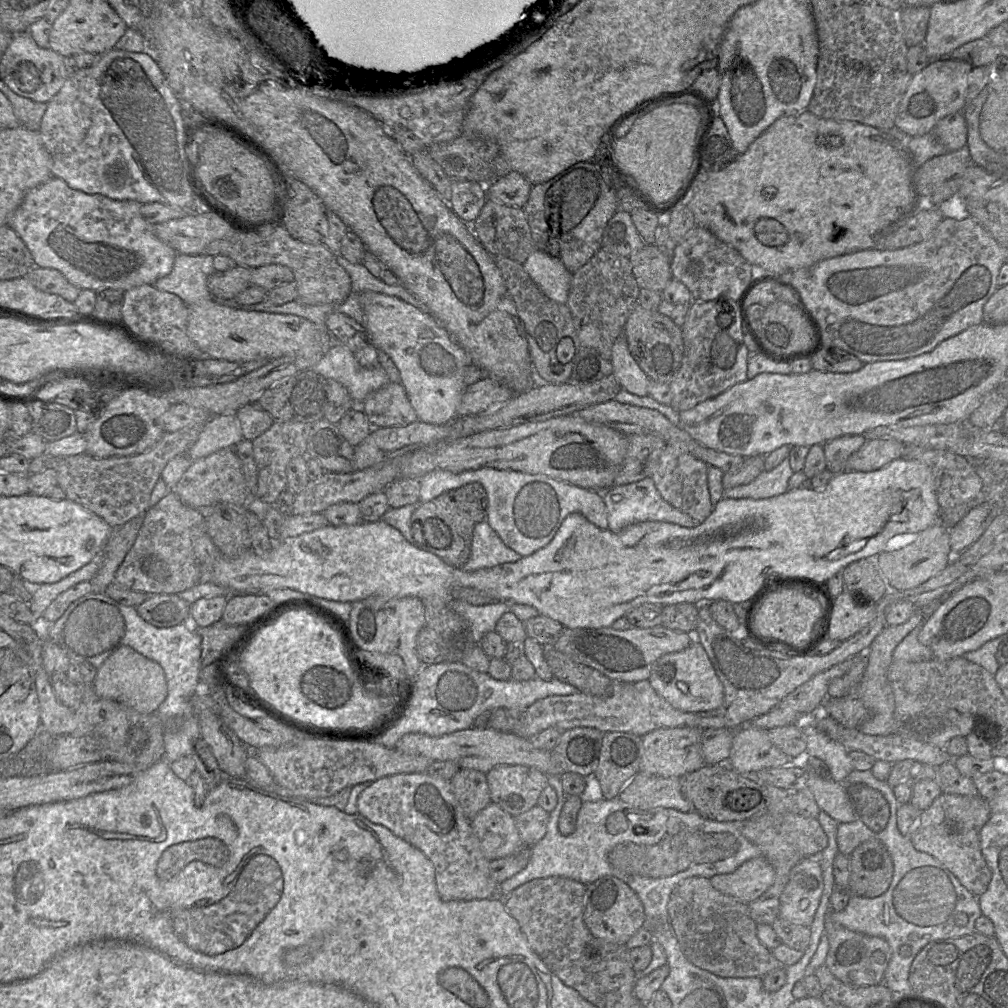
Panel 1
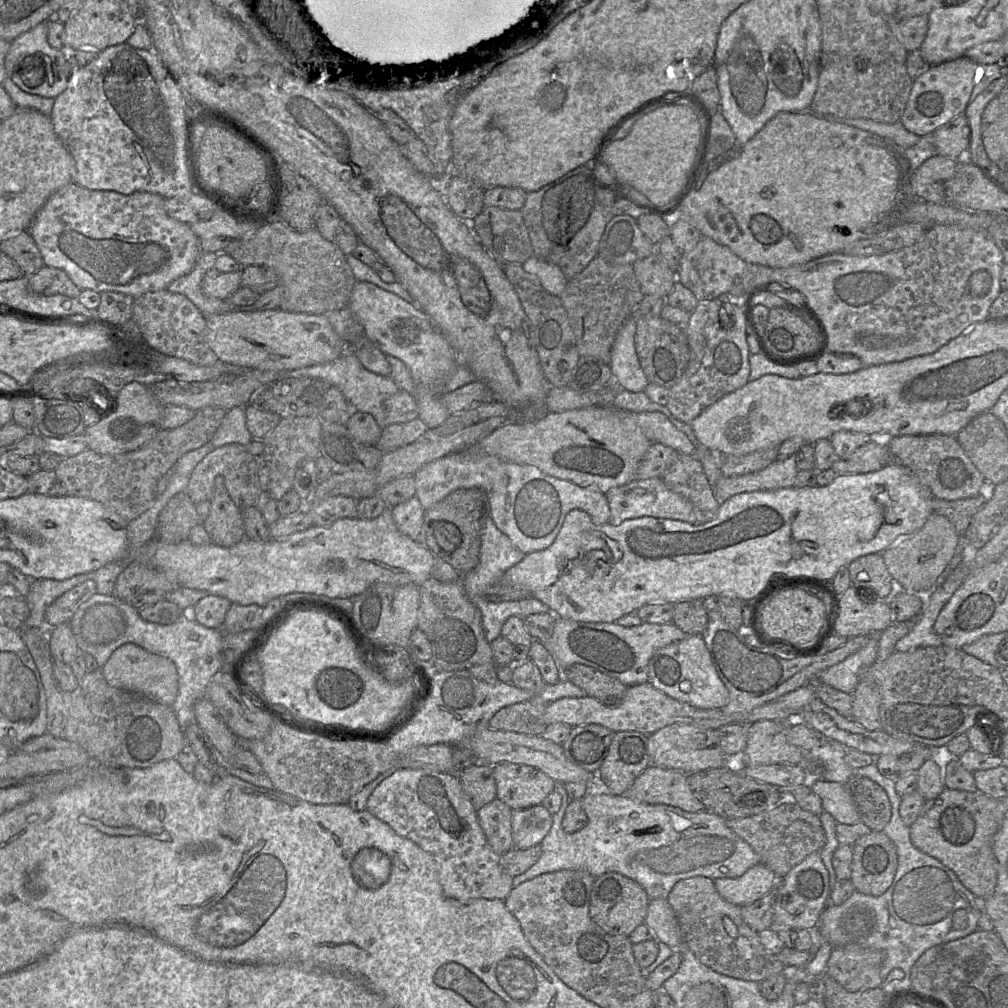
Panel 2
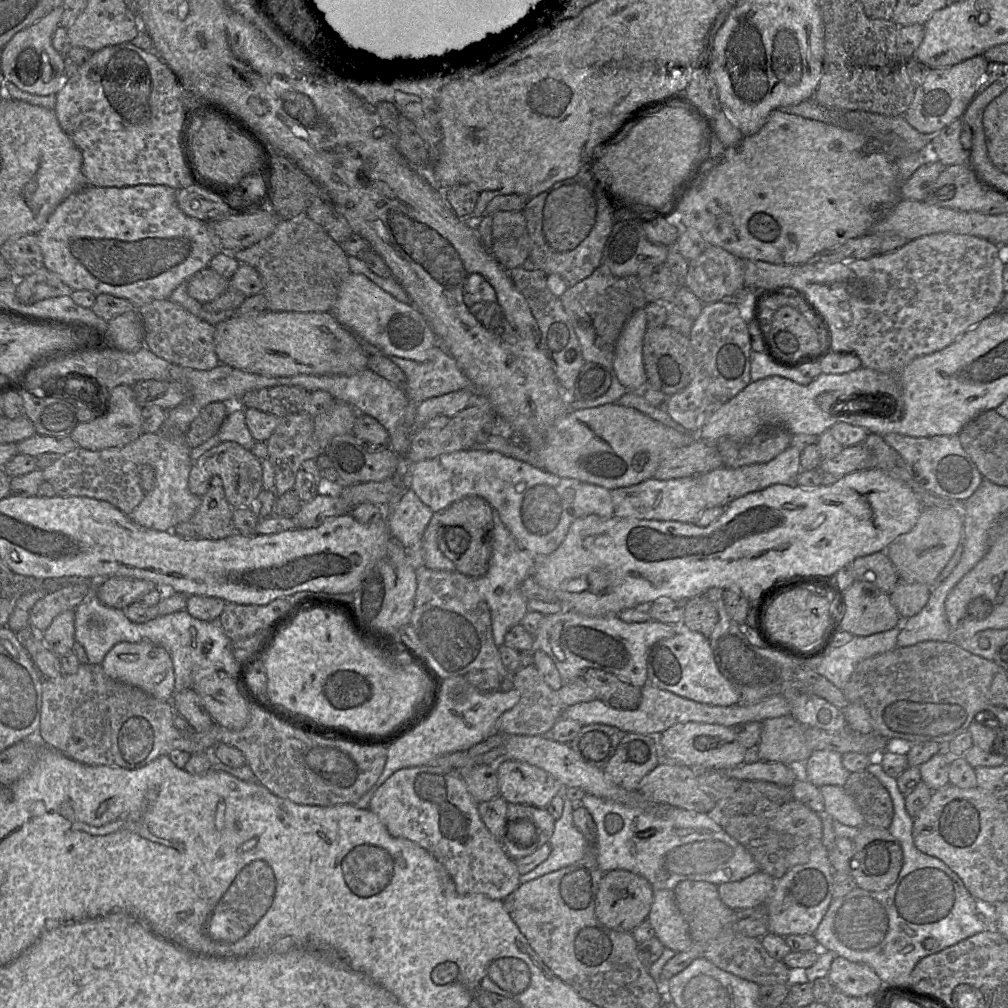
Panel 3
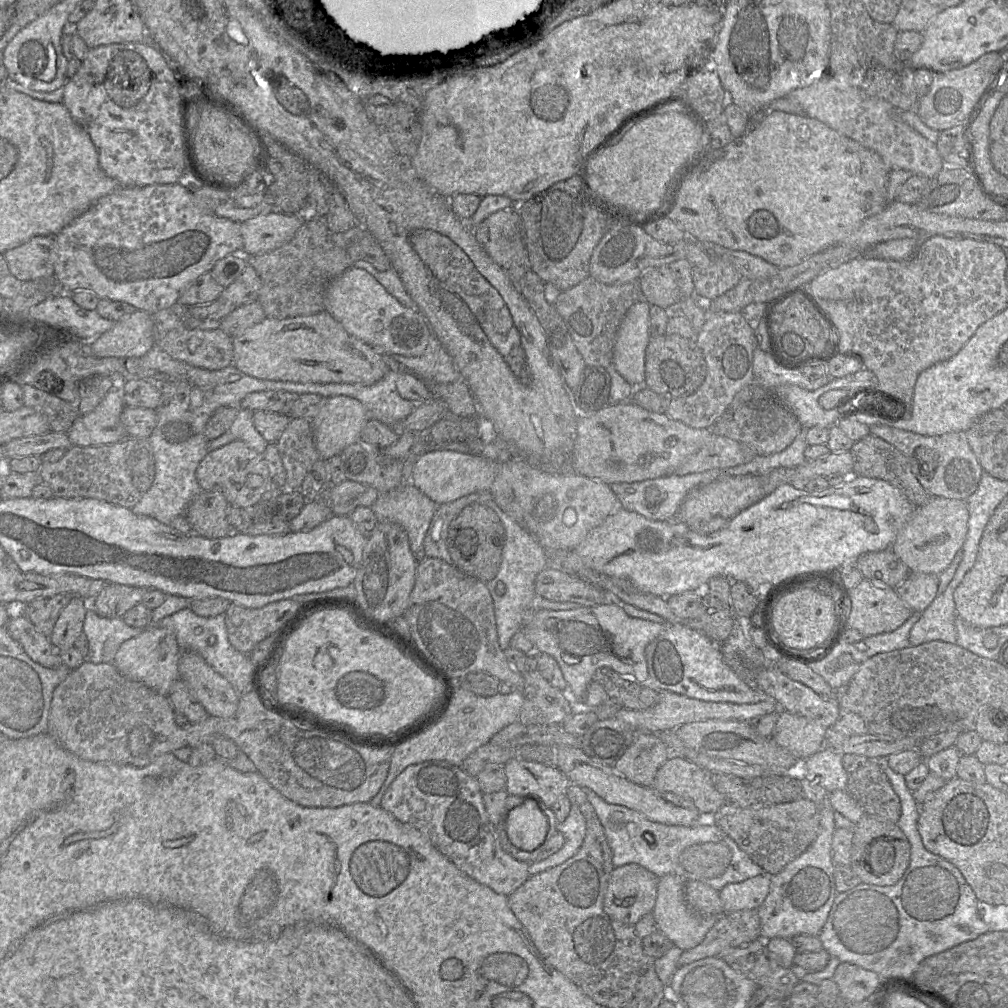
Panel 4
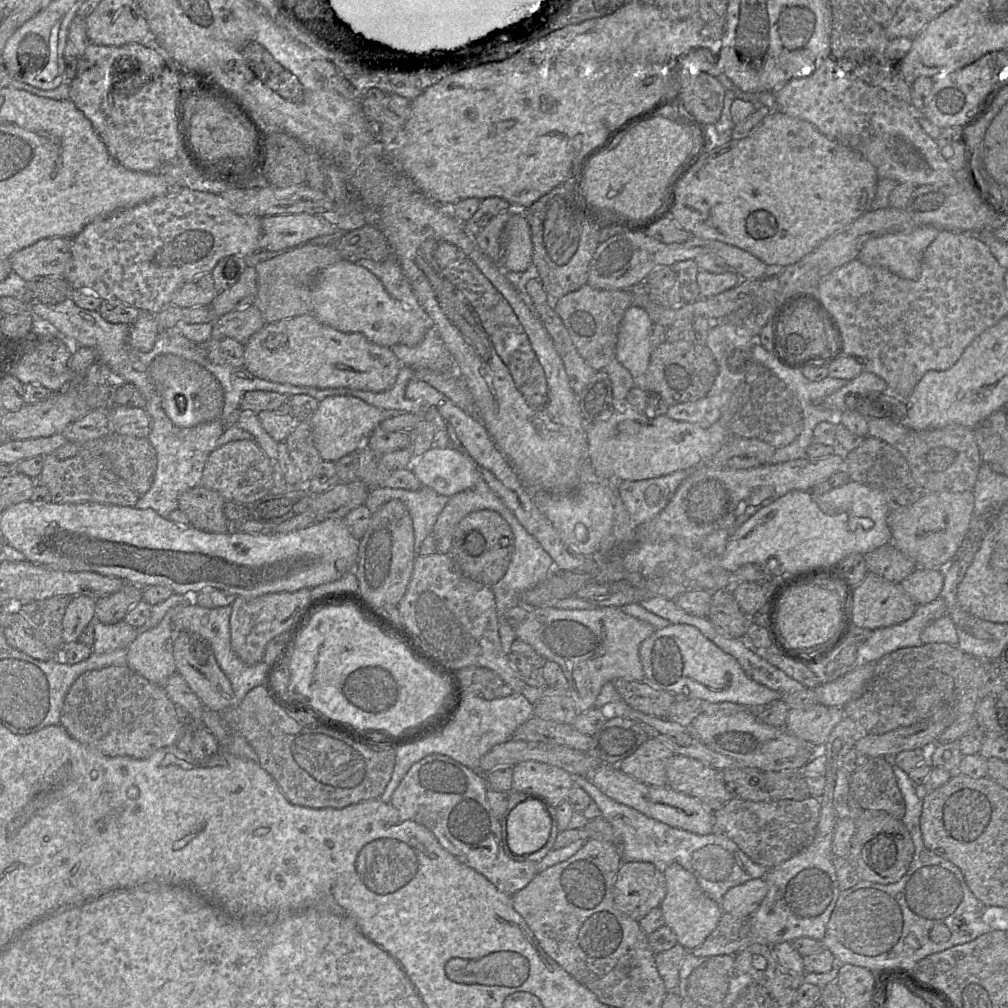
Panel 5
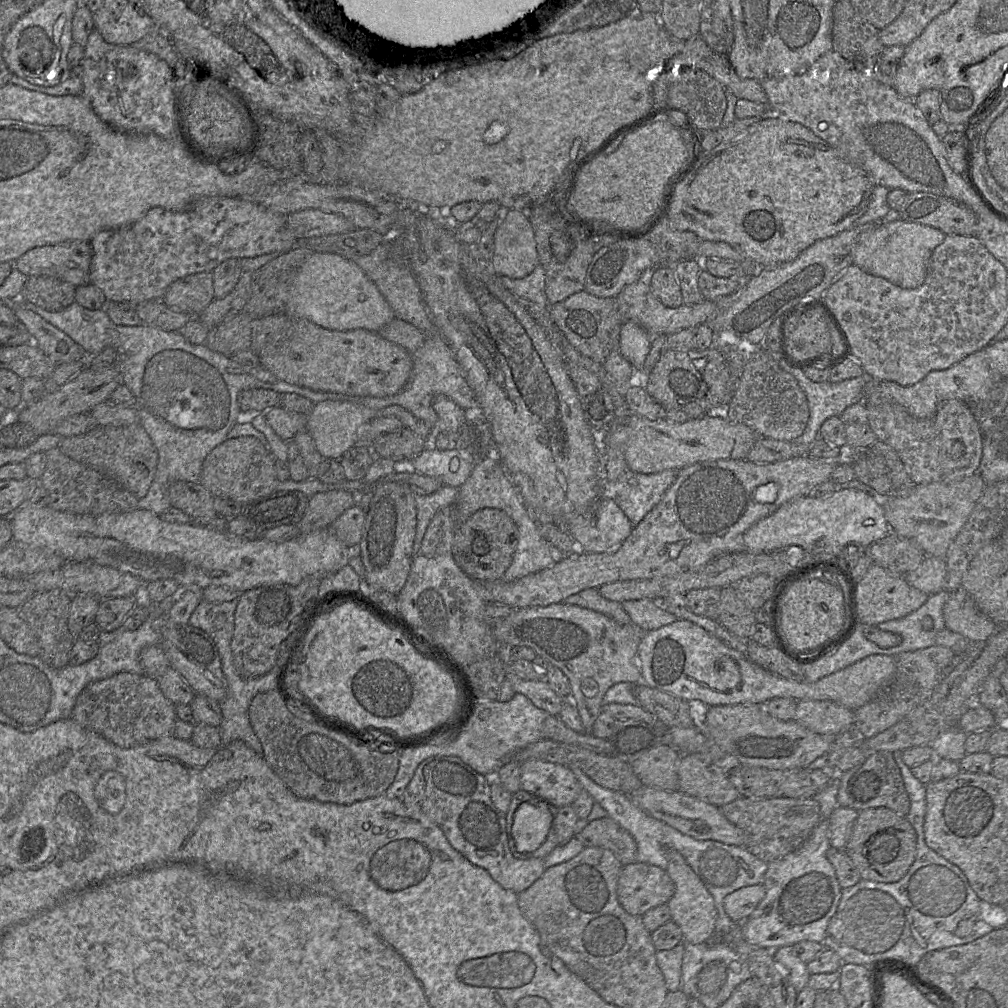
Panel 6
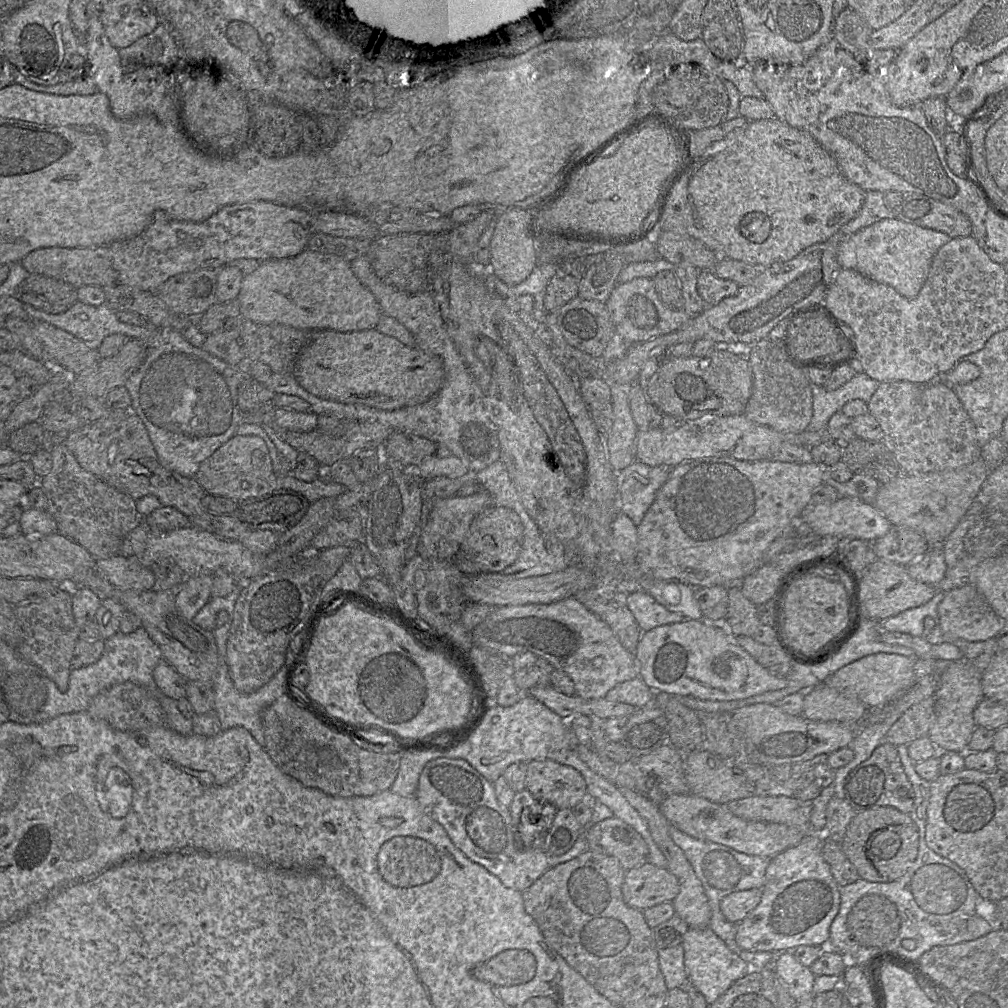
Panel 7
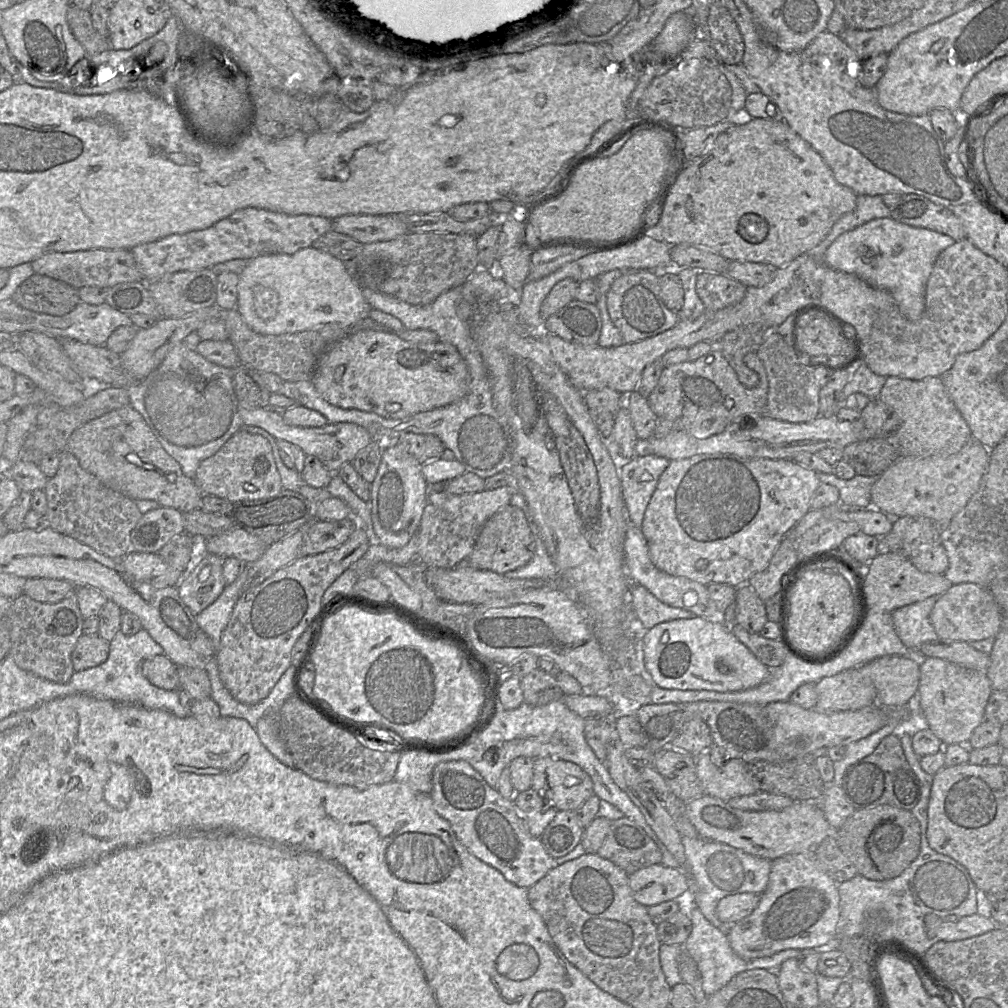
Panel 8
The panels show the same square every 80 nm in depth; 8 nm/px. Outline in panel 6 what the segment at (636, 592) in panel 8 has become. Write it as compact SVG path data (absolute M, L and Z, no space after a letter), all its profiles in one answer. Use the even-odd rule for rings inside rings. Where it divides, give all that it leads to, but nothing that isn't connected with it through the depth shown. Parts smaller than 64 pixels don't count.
M650 599L629 600L621 603L632 624L643 632L657 630L679 620L659 603Z

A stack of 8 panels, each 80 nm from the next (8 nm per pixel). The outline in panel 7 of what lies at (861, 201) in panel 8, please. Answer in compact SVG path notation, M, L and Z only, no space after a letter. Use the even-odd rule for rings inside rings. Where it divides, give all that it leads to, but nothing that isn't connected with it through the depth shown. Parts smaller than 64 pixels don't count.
M880 191L865 192L865 200L860 212L838 230L839 235L849 237L880 220L893 217L893 211L884 204L884 193Z

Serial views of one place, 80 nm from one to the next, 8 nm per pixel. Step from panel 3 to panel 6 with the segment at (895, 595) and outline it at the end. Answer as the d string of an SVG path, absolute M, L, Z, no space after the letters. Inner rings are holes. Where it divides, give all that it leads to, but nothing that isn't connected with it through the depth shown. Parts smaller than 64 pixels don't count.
M925 556L915 570L907 572L904 580L928 596L944 589L946 577L945 558Z

